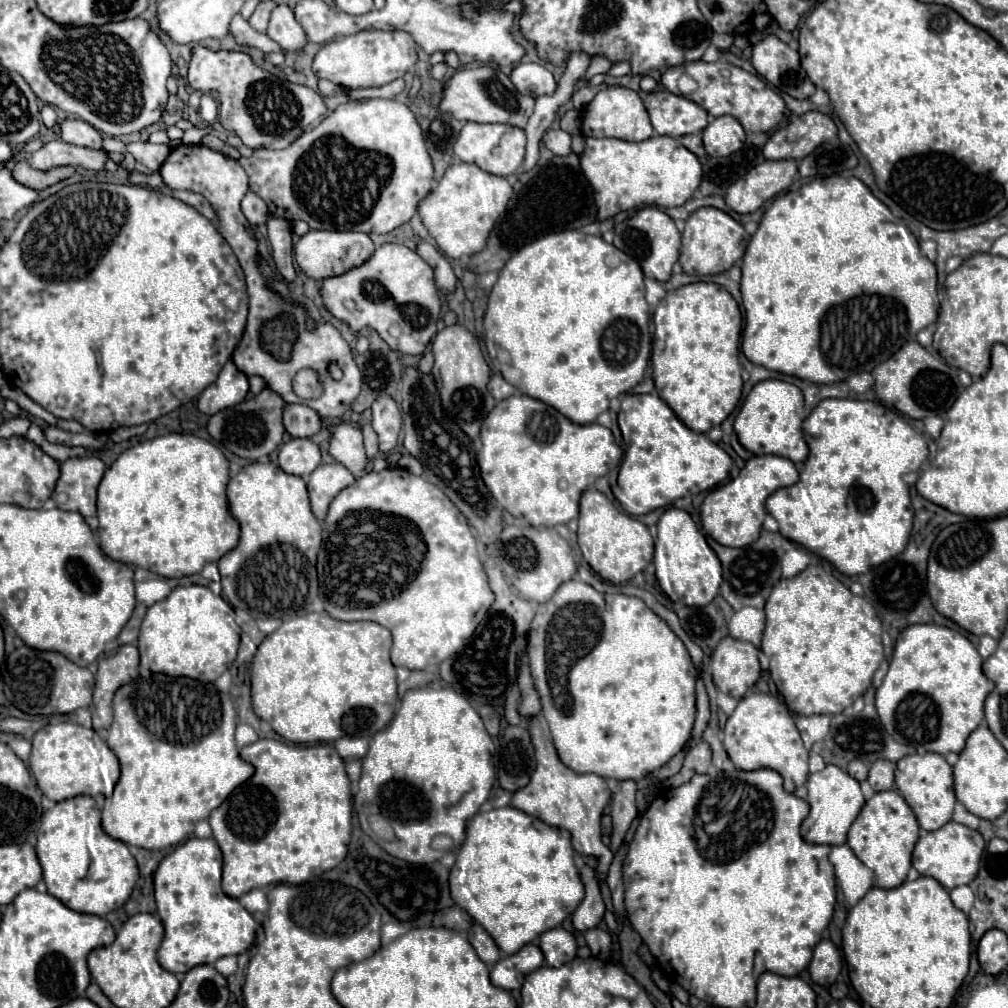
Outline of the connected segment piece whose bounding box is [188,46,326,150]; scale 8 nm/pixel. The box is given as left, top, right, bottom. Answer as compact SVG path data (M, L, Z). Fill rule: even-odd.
M208 46L192 48L192 58L188 62L188 86L204 94L216 92L220 100L218 122L224 130L240 136L240 140L252 150L286 148L302 132L316 128L326 116L326 106L318 92L266 72L246 52L210 50Z

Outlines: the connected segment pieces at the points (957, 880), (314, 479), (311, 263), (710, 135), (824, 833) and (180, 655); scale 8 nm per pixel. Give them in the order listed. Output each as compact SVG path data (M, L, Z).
M948 822L934 832L926 832L914 846L912 866L922 874L938 880L946 890L952 890L962 884L970 884L978 874L978 864L984 850L984 840L980 832L970 830L958 822Z
M322 464L318 466L308 480L308 494L310 494L310 504L314 516L322 522L326 518L328 506L334 500L334 496L342 490L348 488L354 482L354 474L346 470L342 464Z
M308 230L294 244L294 258L302 272L314 280L322 280L326 276L338 276L358 264L362 264L374 252L374 242L368 234L362 232L338 232L338 230Z
M732 116L714 118L702 132L704 148L712 158L728 156L742 148L746 134L744 128Z
M828 764L824 770L810 774L806 786L808 786L808 798L806 800L812 808L812 818L808 814L806 820L802 822L802 838L806 842L812 842L812 844L830 844L830 846L844 844L850 824L854 822L854 818L858 816L858 812L864 806L860 782L854 780L848 772L840 770L838 766Z
M200 573L182 581L186 585L174 588L168 598L150 606L142 620L138 636L140 666L174 677L214 682L234 662L241 629L235 622L233 608L206 586L206 578Z

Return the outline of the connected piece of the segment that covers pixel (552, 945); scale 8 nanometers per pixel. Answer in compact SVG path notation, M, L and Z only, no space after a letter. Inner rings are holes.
M552 928L540 936L540 948L548 966L562 966L576 956L576 940L564 928Z

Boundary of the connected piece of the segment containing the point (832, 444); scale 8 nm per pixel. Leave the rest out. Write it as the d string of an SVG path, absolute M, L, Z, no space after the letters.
M850 398L822 400L804 420L804 438L810 454L800 472L800 482L776 490L766 500L768 512L780 524L780 534L826 558L846 576L864 574L898 556L906 548L914 516L908 484L902 478L918 470L928 458L926 440L912 428L906 416L870 400L860 402Z

